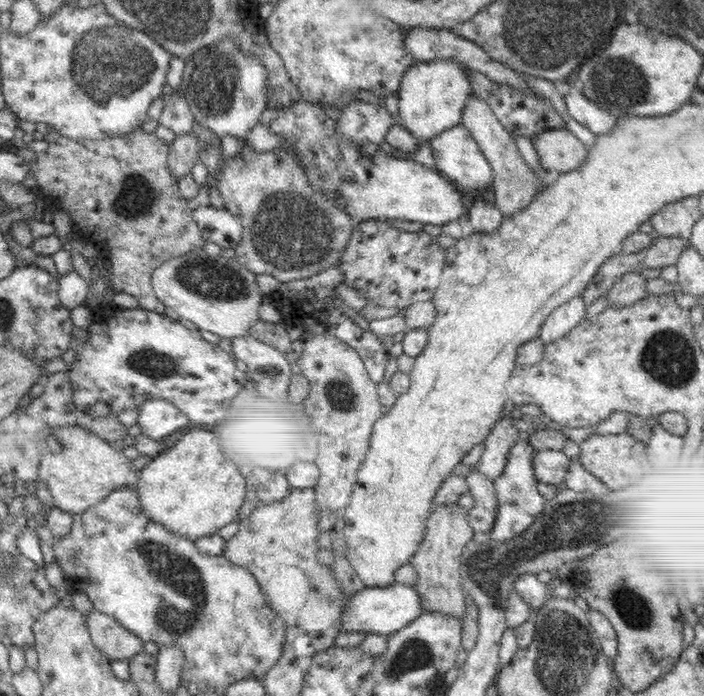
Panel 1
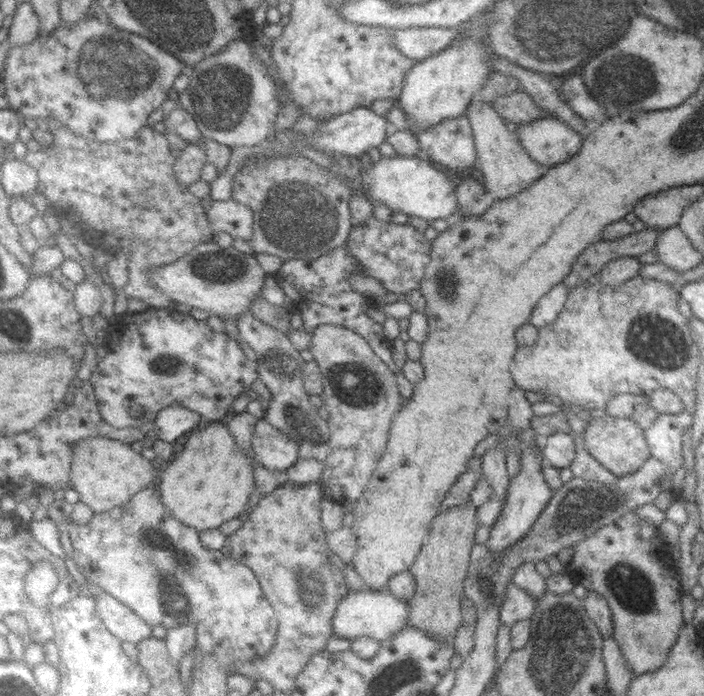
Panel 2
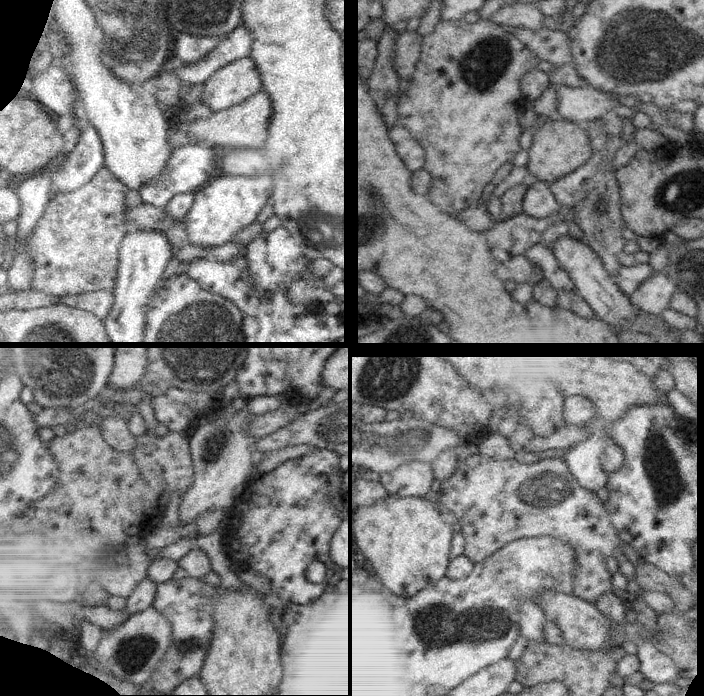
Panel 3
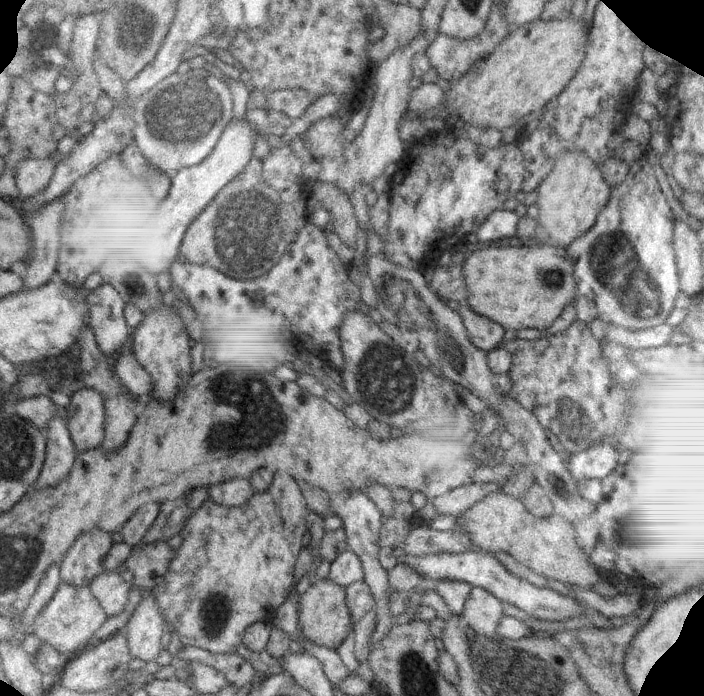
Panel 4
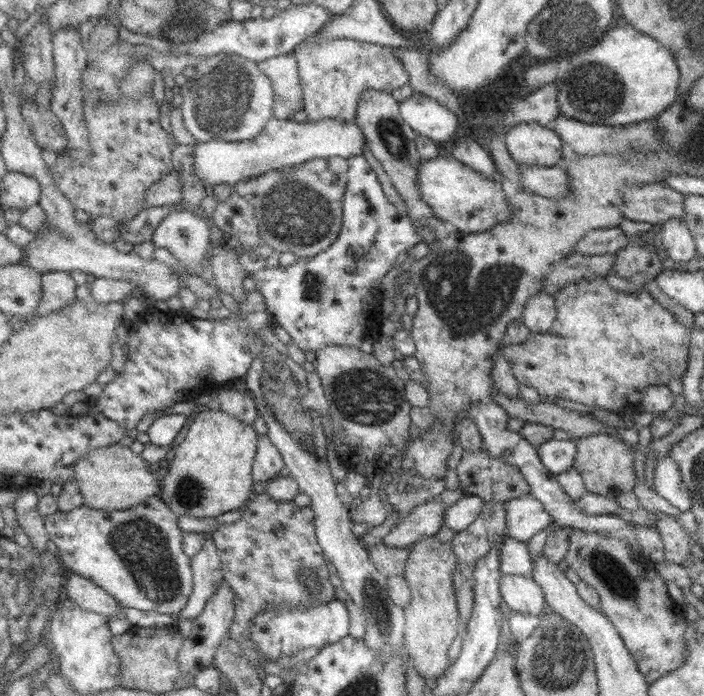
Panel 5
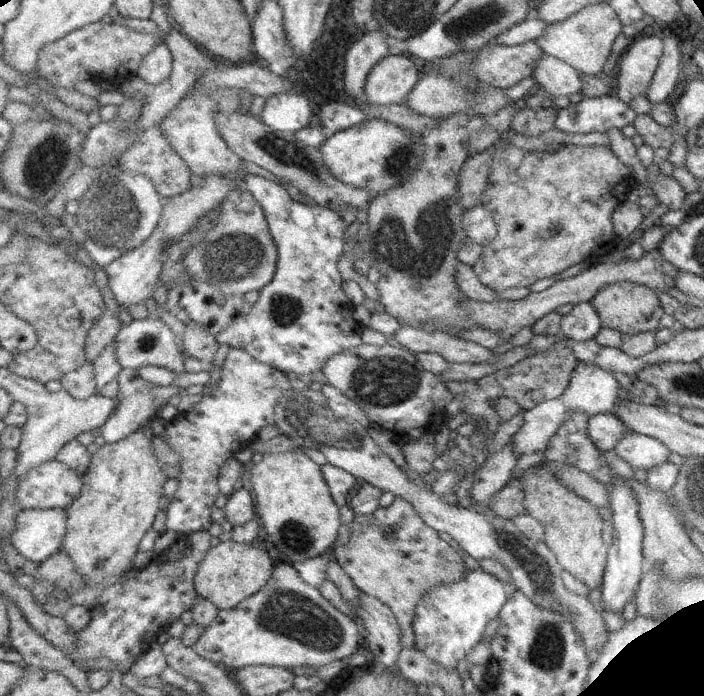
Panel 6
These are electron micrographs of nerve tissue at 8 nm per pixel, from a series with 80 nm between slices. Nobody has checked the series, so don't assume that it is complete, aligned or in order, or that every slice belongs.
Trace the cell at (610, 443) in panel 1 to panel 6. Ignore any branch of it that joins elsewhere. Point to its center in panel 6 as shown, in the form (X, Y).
(627, 307)

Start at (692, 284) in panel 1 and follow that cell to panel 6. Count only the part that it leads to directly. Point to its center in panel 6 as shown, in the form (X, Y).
(559, 80)

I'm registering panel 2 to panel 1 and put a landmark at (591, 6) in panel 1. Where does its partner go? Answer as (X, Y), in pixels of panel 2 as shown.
(603, 0)

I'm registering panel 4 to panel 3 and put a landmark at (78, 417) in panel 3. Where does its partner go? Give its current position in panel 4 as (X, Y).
(236, 84)

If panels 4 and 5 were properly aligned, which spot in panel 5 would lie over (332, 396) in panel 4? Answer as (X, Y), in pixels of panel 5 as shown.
(408, 361)

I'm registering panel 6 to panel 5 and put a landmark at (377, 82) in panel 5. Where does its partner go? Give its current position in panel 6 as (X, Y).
(233, 110)

